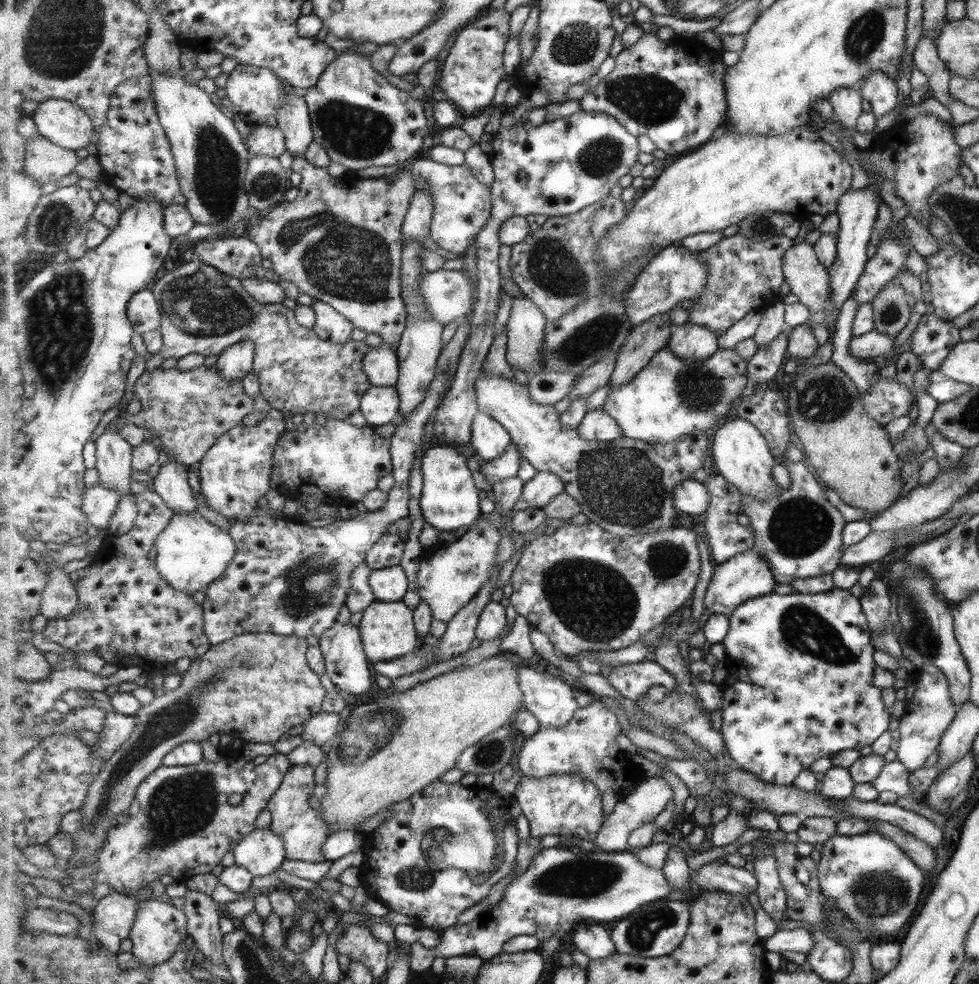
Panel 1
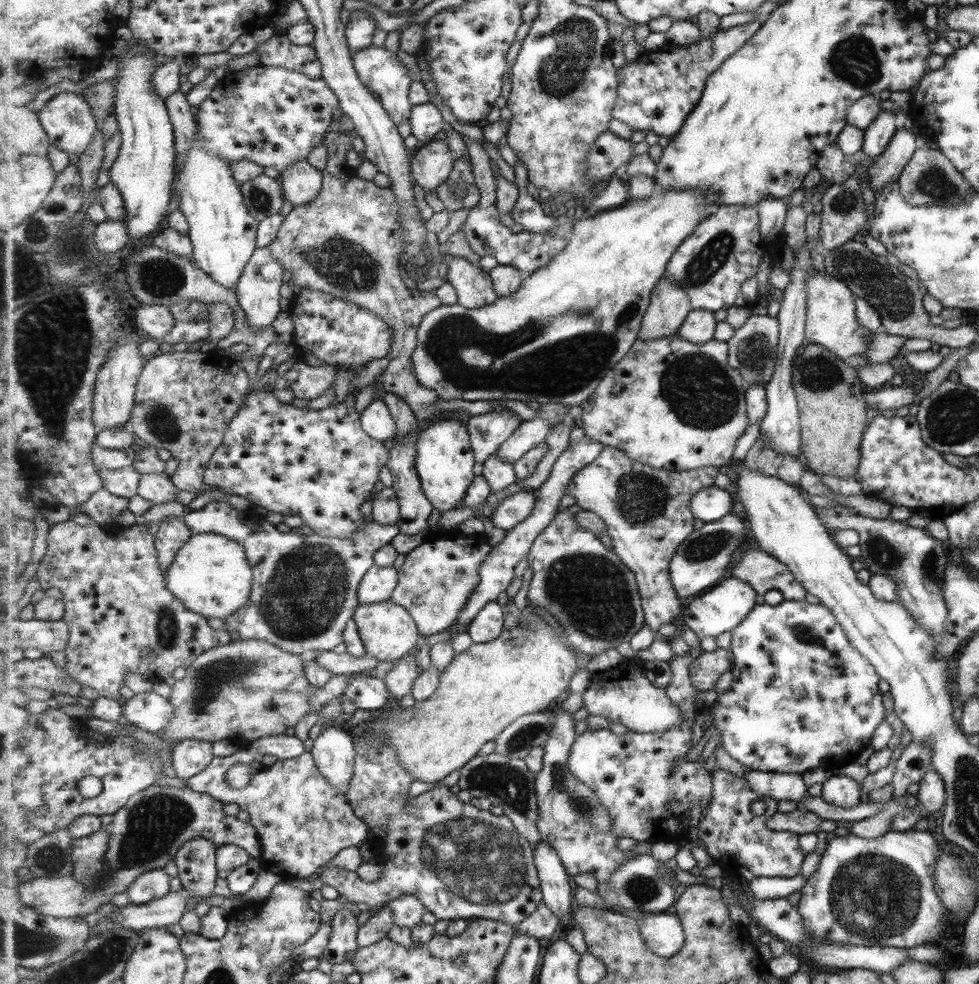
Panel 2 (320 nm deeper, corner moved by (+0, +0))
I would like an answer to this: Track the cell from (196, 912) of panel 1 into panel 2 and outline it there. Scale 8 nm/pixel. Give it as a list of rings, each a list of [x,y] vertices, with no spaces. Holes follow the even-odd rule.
[[[192,838],[181,846],[174,861],[183,888],[189,890],[192,897],[204,899],[215,894],[219,880],[217,860],[218,848],[208,838]]]

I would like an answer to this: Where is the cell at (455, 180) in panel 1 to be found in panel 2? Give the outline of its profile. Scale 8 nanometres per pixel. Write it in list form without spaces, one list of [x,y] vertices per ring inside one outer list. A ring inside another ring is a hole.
[[[454,257],[447,266],[447,275],[458,292],[458,303],[465,308],[475,310],[493,304],[500,297],[491,276],[463,257]]]

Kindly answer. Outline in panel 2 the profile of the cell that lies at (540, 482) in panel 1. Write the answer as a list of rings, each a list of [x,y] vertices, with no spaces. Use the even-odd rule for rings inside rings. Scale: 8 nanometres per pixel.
[[[527,489],[500,500],[500,505],[489,517],[495,528],[512,529],[525,521],[535,510],[535,490]]]

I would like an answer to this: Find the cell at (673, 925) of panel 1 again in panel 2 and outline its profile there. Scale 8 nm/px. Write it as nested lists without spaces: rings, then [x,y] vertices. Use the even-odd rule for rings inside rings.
[[[674,911],[649,913],[640,922],[644,941],[654,953],[665,958],[675,956],[686,943],[686,934]]]

